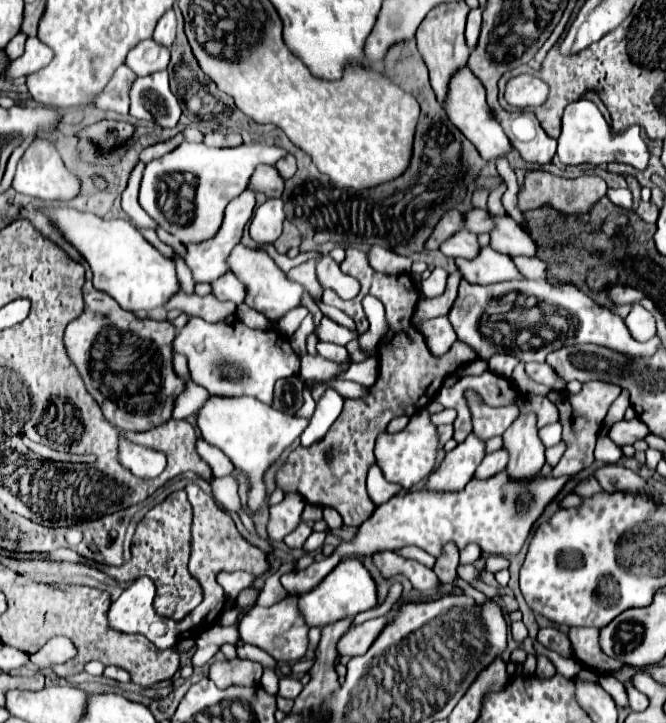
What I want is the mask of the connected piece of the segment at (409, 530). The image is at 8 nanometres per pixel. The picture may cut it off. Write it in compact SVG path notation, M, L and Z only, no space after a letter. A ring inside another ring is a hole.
M496 474L488 480L470 480L460 492L428 492L414 490L402 496L390 498L386 504L378 506L376 512L360 526L354 542L342 542L336 552L304 570L292 570L282 574L280 582L288 594L306 594L318 582L336 568L344 556L366 556L382 550L400 550L404 546L418 546L432 556L438 556L446 542L456 542L458 548L464 548L470 542L478 542L484 554L504 554L516 556L526 542L532 524L542 514L546 504L550 504L568 476L562 478L540 478L536 476L530 482L510 482L506 474Z

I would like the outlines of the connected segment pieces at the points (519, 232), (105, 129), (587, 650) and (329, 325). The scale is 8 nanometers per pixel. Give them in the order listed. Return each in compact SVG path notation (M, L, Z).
M490 214L490 218L494 220L494 230L490 230L490 246L496 252L508 254L508 256L534 256L534 242L532 238L510 218L510 216L494 216Z
M102 120L98 124L88 126L78 136L80 138L82 136L88 136L88 138L92 138L102 148L114 148L114 146L122 144L126 138L130 138L132 132L134 132L134 126L132 124L116 122L116 120Z
M570 628L568 638L572 642L574 658L578 658L578 662L584 668L596 670L600 674L610 674L622 666L622 662L608 658L602 652L602 648L598 644L598 630L596 628Z
M322 316L320 324L318 324L318 328L316 328L316 334L318 334L318 338L324 340L324 342L334 342L334 344L340 344L340 346L346 346L352 338L358 338L356 332L350 332L348 328L336 324L334 320L330 320L330 318L326 318L326 316Z

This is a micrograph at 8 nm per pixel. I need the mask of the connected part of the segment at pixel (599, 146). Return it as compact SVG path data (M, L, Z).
M578 98L576 102L566 106L566 112L562 116L562 134L558 138L558 156L562 164L584 164L590 162L594 166L608 164L608 162L624 162L638 170L644 170L648 166L648 148L640 138L638 126L628 126L622 132L612 132L608 122L604 120L602 112L596 108L596 104L588 98Z

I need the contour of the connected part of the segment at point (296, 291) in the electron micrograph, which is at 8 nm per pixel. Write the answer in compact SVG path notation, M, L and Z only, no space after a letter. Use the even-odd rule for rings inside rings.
M244 244L234 246L230 258L226 260L230 272L236 274L238 280L246 286L246 304L258 312L262 312L268 320L280 320L288 310L300 306L300 296L304 288L296 282L290 282L286 274L276 266L276 262L268 256L266 250L252 250Z

